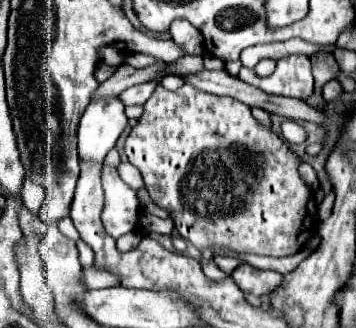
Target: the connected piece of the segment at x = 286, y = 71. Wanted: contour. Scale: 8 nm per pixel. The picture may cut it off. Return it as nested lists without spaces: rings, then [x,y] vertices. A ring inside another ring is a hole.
[[[292,54],[276,61],[276,69],[268,77],[256,77],[256,73],[246,67],[242,67],[238,77],[254,87],[260,87],[270,95],[284,95],[298,99],[310,97],[314,87],[310,58],[302,54]]]

